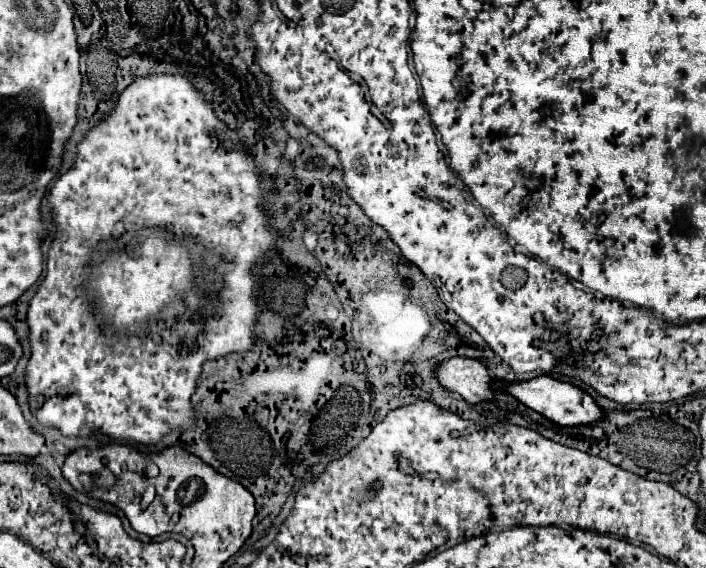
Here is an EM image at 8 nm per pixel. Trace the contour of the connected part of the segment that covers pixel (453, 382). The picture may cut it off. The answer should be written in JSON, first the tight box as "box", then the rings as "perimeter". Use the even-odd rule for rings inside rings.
{"box":[435,356,497,404],"perimeter":[[[459,356],[443,360],[435,368],[435,378],[445,390],[457,392],[469,404],[479,404],[497,396],[491,390],[493,378],[487,374],[485,364],[479,360]]]}

